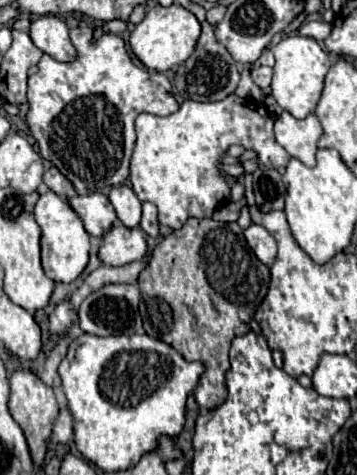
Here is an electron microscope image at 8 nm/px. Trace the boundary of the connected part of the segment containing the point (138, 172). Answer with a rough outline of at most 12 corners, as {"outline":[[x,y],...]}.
{"outline":[[252,98],[140,114],[132,190],[178,230],[230,200],[230,146],[284,168]]}

